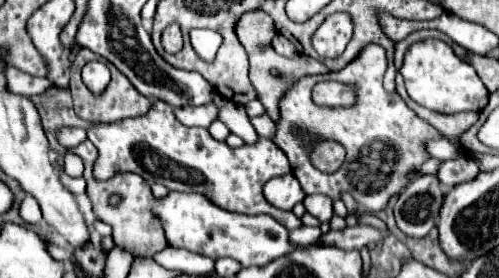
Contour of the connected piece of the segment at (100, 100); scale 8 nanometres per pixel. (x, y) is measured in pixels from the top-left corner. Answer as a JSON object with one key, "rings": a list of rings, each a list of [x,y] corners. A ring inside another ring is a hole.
{"rings":[[[81,48],[77,52],[79,56],[73,60],[73,68],[71,68],[71,82],[69,82],[69,92],[73,98],[73,107],[77,116],[83,118],[83,120],[89,120],[93,124],[99,124],[99,122],[117,122],[127,117],[136,117],[143,115],[145,110],[151,108],[151,100],[141,96],[133,84],[129,84],[128,78],[117,70],[114,65],[108,65],[111,72],[111,81],[107,88],[103,91],[103,94],[93,94],[89,92],[89,88],[83,84],[81,80],[81,68],[85,66],[85,62],[89,60],[99,60],[101,56],[97,56],[95,52],[89,52],[85,48]]]}

